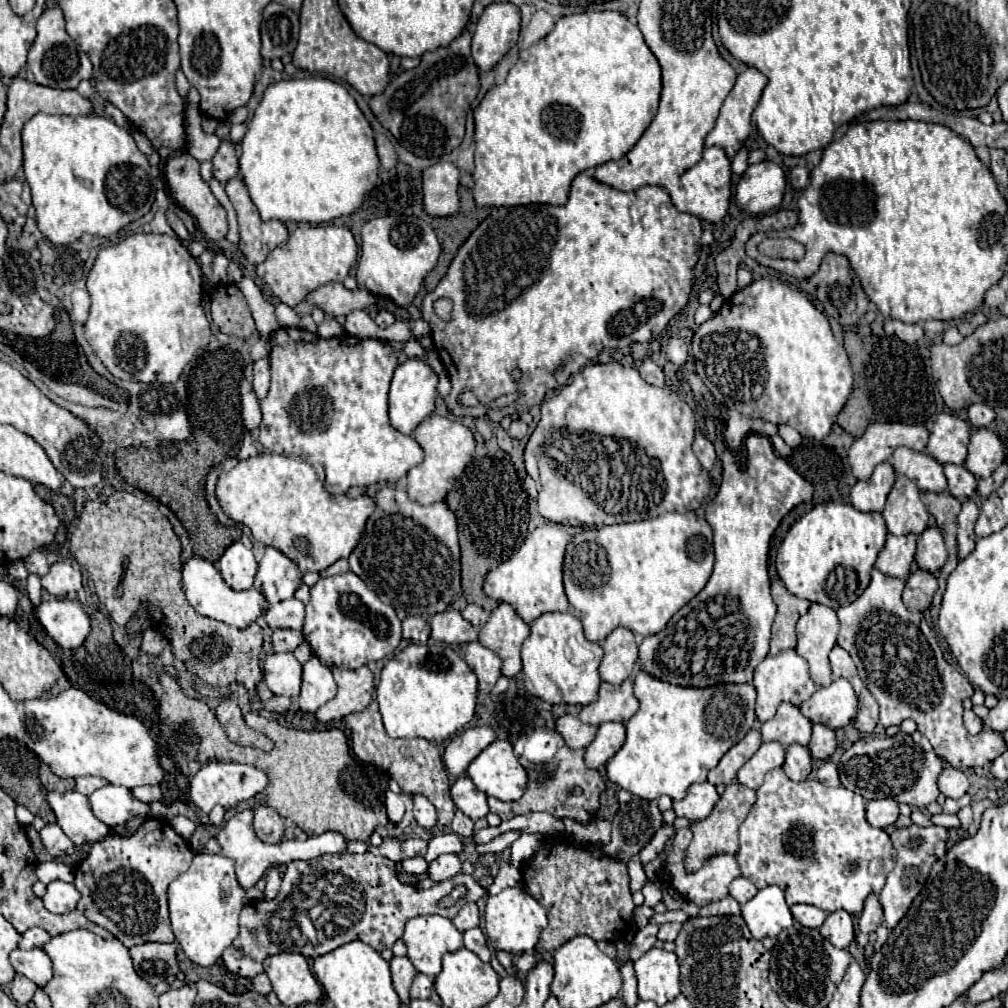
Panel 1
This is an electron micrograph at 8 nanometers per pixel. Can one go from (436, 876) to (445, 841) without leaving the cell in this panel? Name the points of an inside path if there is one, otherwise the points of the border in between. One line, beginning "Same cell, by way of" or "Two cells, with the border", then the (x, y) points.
Two cells, with the border (429, 863), (433, 862), (435, 858), (438, 858), (443, 854), (453, 853), (461, 856)

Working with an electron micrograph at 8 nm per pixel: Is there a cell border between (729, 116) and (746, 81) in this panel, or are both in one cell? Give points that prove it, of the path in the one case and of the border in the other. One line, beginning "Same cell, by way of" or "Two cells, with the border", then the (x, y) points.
Same cell, by way of (739, 98)

